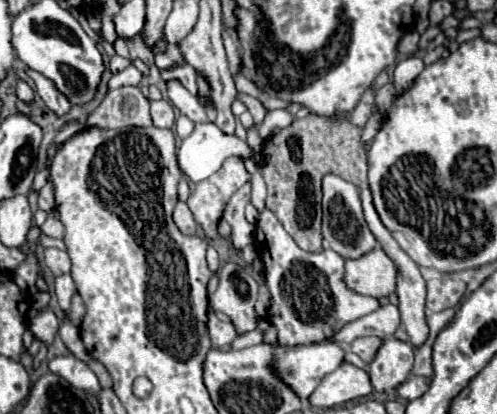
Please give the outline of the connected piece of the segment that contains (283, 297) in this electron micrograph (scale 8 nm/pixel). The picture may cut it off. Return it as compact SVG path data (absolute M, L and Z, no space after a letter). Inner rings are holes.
M262 210L256 222L256 250L264 262L266 286L272 296L266 318L278 330L278 342L282 346L328 342L344 324L354 322L380 306L376 298L362 296L346 286L344 262L334 250L326 248L318 254L300 250L270 210Z

